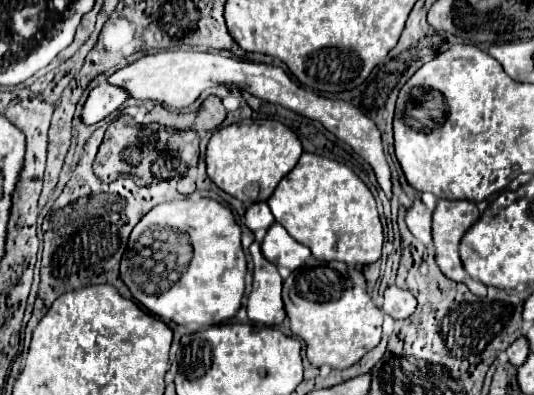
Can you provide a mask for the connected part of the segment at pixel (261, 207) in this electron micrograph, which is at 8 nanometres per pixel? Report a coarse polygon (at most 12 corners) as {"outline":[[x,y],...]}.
{"outline":[[267,202],[247,208],[243,222],[251,232],[275,222]]}

